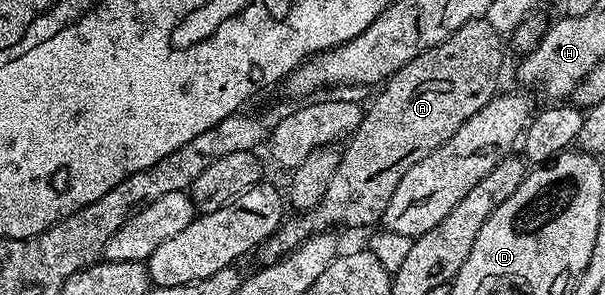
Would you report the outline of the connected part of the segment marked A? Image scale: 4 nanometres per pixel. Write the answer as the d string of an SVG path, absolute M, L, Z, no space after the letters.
M468 21L446 41L415 55L415 59L391 74L380 86L381 94L370 103L369 109L367 105L359 127L344 142L345 149L340 150L339 167L328 184L327 195L323 195L321 202L313 208L293 215L297 217L286 216L282 220L279 228L256 250L255 257L261 260L260 264L275 264L299 248L308 237L332 230L332 225L350 225L353 229L360 225L376 226L387 211L387 203L391 203L391 195L395 195L395 187L399 187L399 179L403 179L403 175L407 175L407 171L411 171L415 163L427 159L431 151L447 143L447 139L451 139L451 135L455 135L455 131L459 131L459 127L463 127L463 123L467 123L467 119L471 119L471 115L475 115L479 107L497 96L497 80L501 77L501 64L505 61L501 41L502 34L491 27L489 21Z

